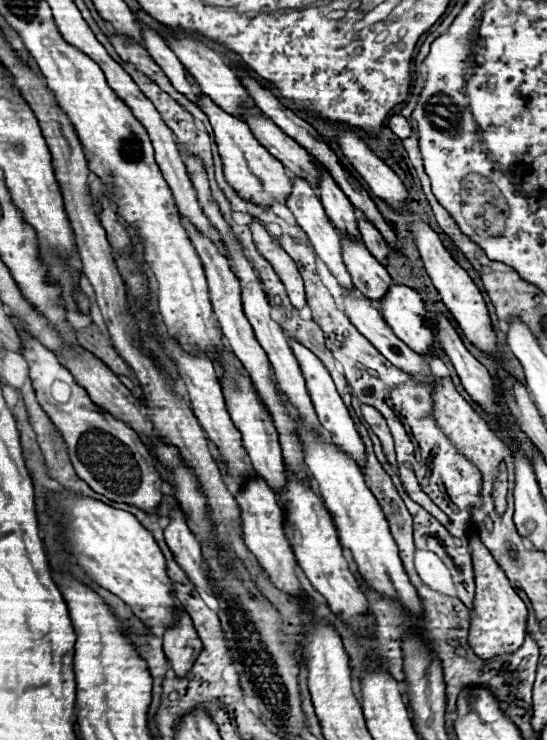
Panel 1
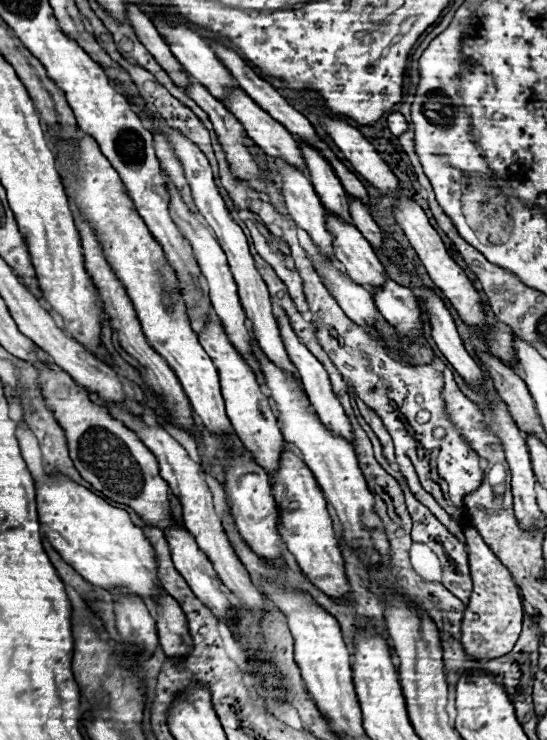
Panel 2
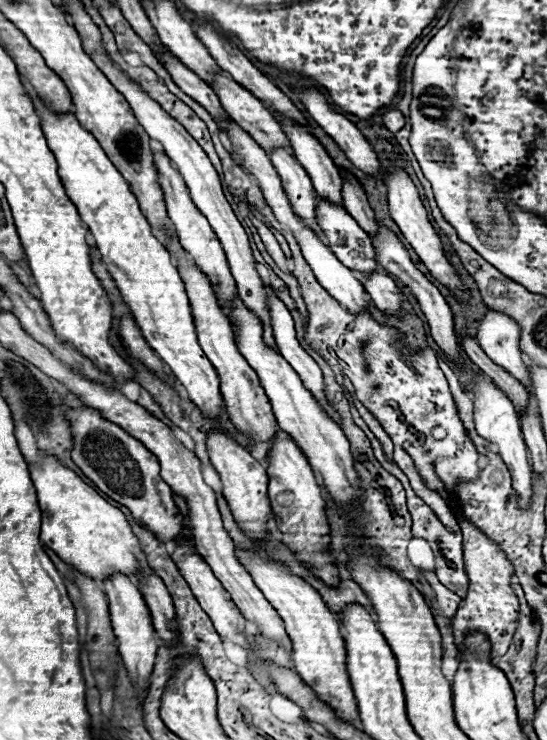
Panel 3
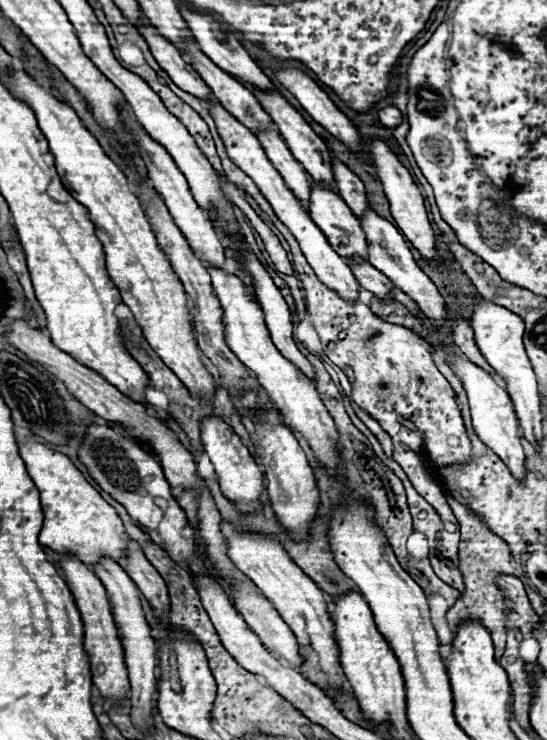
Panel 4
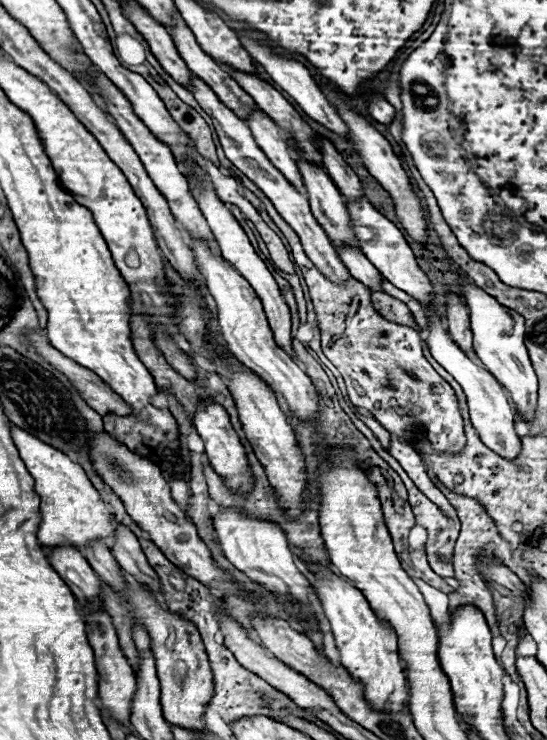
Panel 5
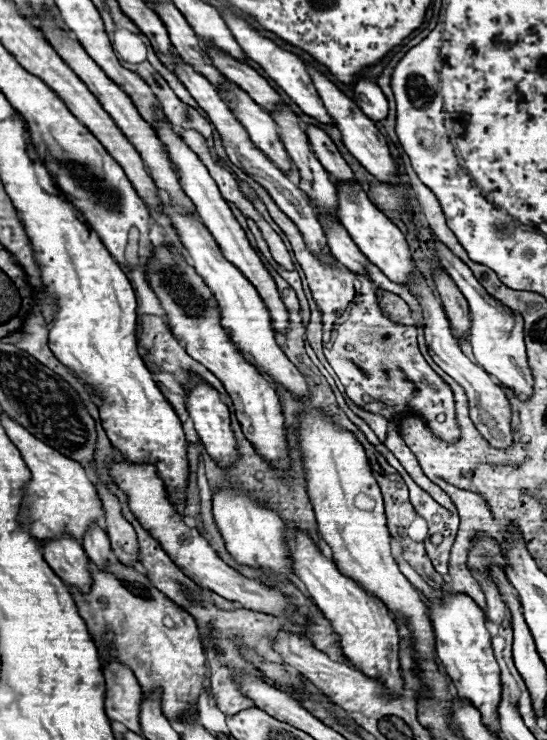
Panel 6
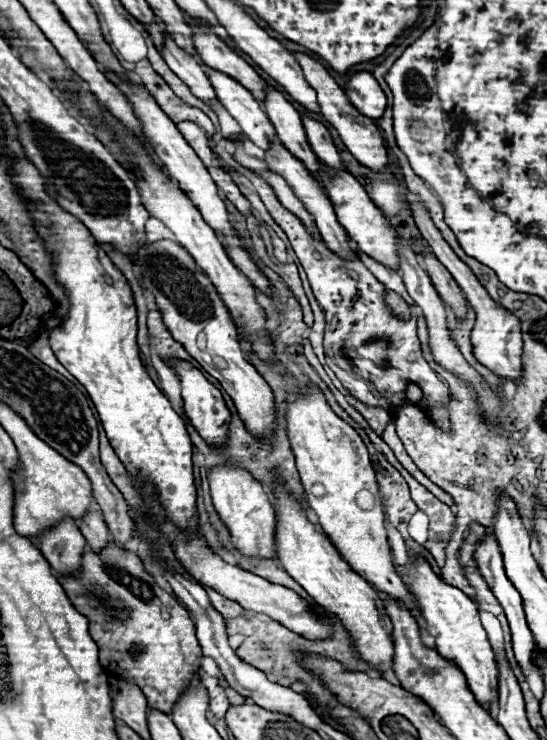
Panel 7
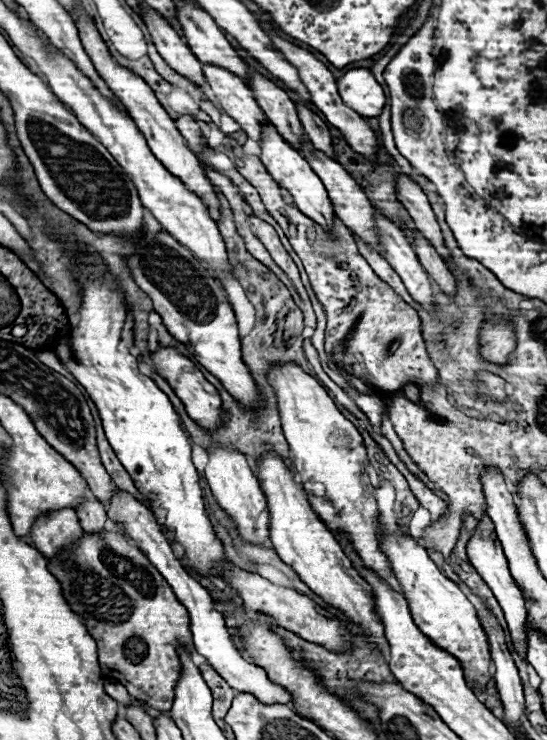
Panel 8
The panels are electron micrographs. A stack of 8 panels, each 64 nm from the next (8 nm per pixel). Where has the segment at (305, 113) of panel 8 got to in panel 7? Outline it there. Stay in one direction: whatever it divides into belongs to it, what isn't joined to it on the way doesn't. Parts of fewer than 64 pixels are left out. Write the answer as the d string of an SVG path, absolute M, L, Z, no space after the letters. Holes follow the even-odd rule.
M306 114L302 116L302 122L304 122L304 130L306 130L306 136L308 136L308 142L314 150L314 154L318 156L318 160L322 160L324 164L330 164L332 168L342 168L342 160L334 148L334 142L332 142L332 136L328 132L328 128L318 122L318 120L312 120L308 118Z

